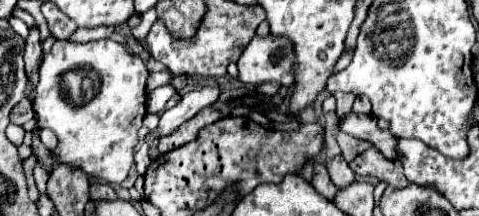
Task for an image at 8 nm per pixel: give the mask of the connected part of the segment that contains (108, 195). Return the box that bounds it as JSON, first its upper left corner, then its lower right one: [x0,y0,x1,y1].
[90,182,116,200]

